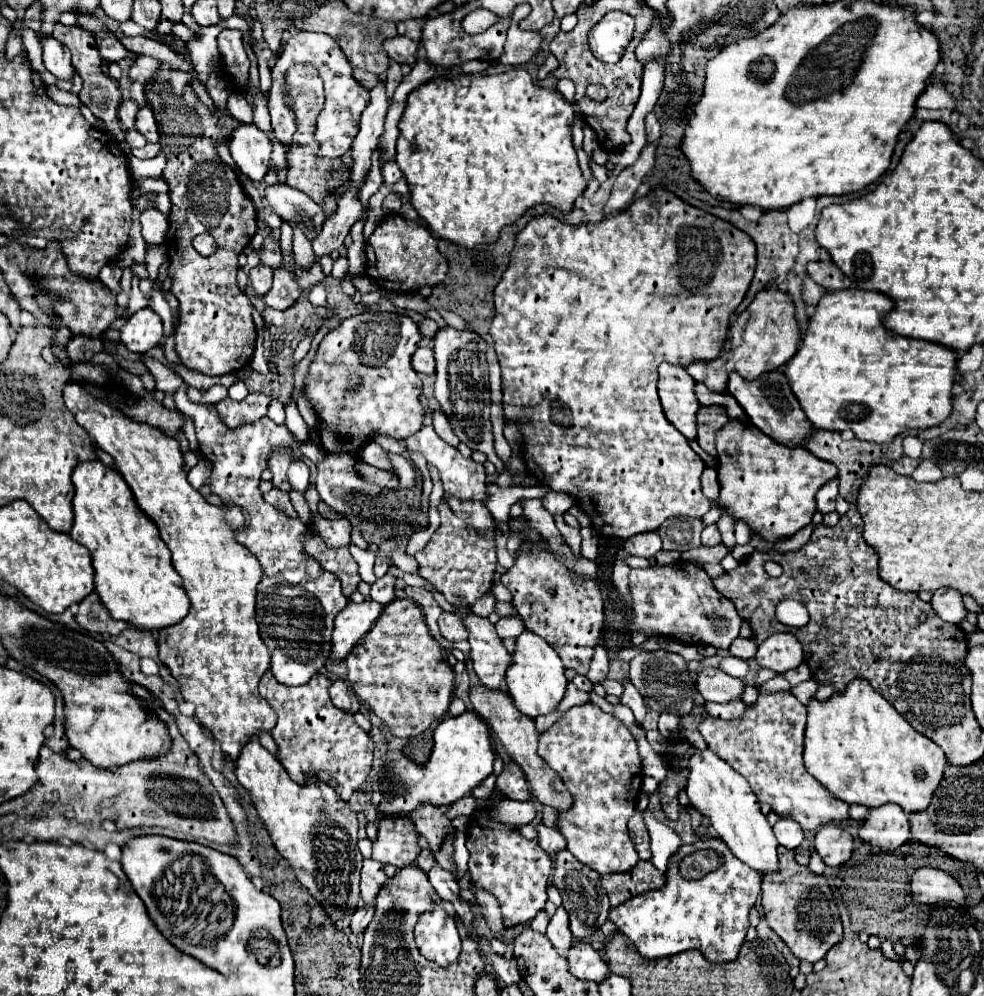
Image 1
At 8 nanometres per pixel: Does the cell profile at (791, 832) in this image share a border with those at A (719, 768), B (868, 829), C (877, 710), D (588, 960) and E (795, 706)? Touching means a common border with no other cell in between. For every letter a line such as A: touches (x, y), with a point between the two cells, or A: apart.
A: touches (775, 836)
B: apart
C: apart
D: apart
E: touches (794, 821)

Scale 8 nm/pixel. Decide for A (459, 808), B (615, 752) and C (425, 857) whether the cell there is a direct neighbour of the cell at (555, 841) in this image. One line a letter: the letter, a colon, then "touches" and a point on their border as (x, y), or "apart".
A: apart
B: touches (563, 836)
C: apart

